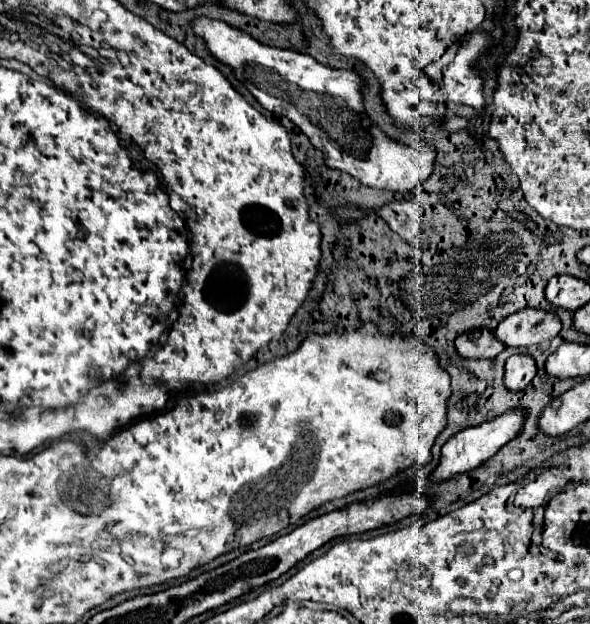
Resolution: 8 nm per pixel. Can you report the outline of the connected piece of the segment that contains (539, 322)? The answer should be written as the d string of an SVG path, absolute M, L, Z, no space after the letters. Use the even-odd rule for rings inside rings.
M523 310L507 316L495 330L495 338L505 346L531 346L543 340L553 340L561 330L555 316L543 310Z

